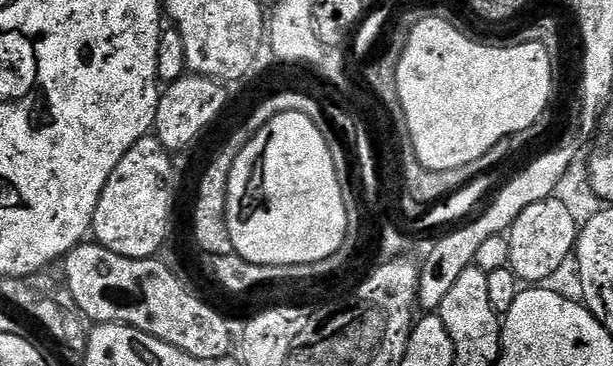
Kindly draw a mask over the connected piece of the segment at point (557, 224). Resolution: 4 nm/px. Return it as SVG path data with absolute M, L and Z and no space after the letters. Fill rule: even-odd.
M557 198L535 201L535 205L523 209L523 213L519 213L516 221L509 226L509 268L516 273L522 284L544 284L568 259L570 262L577 245L578 230L579 224L563 201Z

